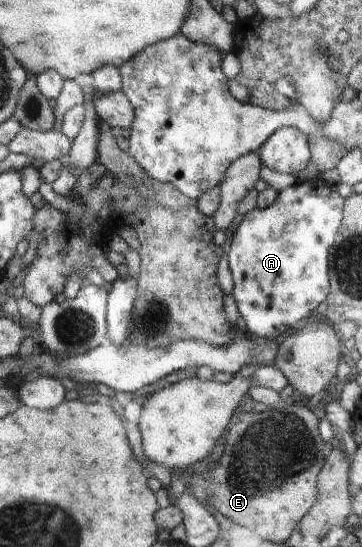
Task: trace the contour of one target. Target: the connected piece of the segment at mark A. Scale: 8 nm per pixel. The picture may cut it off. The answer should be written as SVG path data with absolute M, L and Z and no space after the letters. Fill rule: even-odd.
M309 180L298 181L278 192L277 200L261 209L256 206L247 214L231 236L232 243L226 252L232 274L233 298L239 314L245 320L247 333L258 338L272 339L279 334L288 334L299 322L307 320L311 312L329 294L327 256L337 236L337 228L343 218L343 198L335 188L327 184L311 184Z

